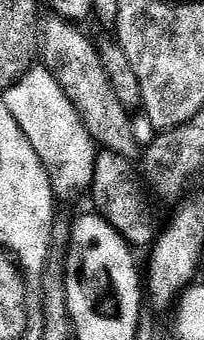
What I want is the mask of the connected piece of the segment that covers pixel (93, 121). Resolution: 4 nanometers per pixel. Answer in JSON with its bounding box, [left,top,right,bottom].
[39,17,137,157]

